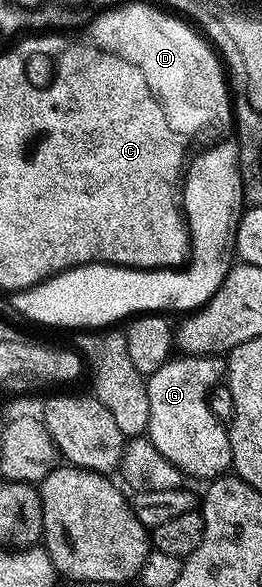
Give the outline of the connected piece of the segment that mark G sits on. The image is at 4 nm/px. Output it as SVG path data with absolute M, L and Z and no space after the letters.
M190 356L172 357L157 372L146 375L147 395L149 396L149 424L146 437L152 444L178 468L185 476L191 474L195 478L207 478L214 480L226 475L232 469L231 465L231 441L227 435L228 427L219 423L217 415L211 411L211 406L206 402L207 389L210 386L220 385L225 374L225 362L222 357L208 356L205 358L192 358Z

